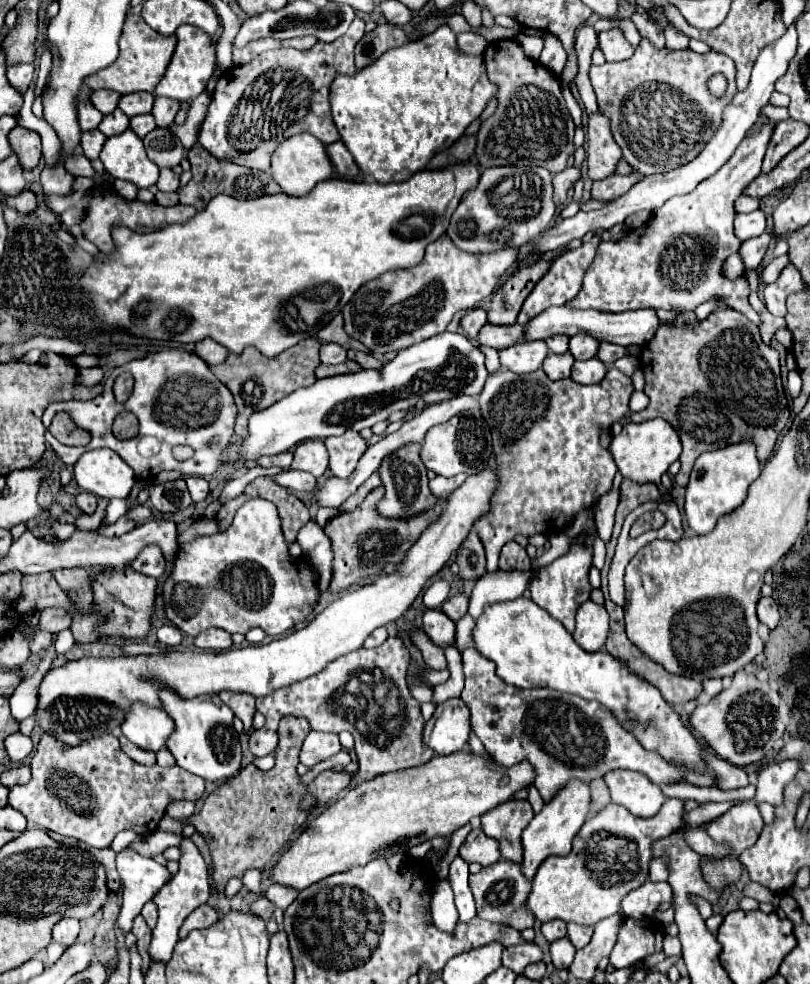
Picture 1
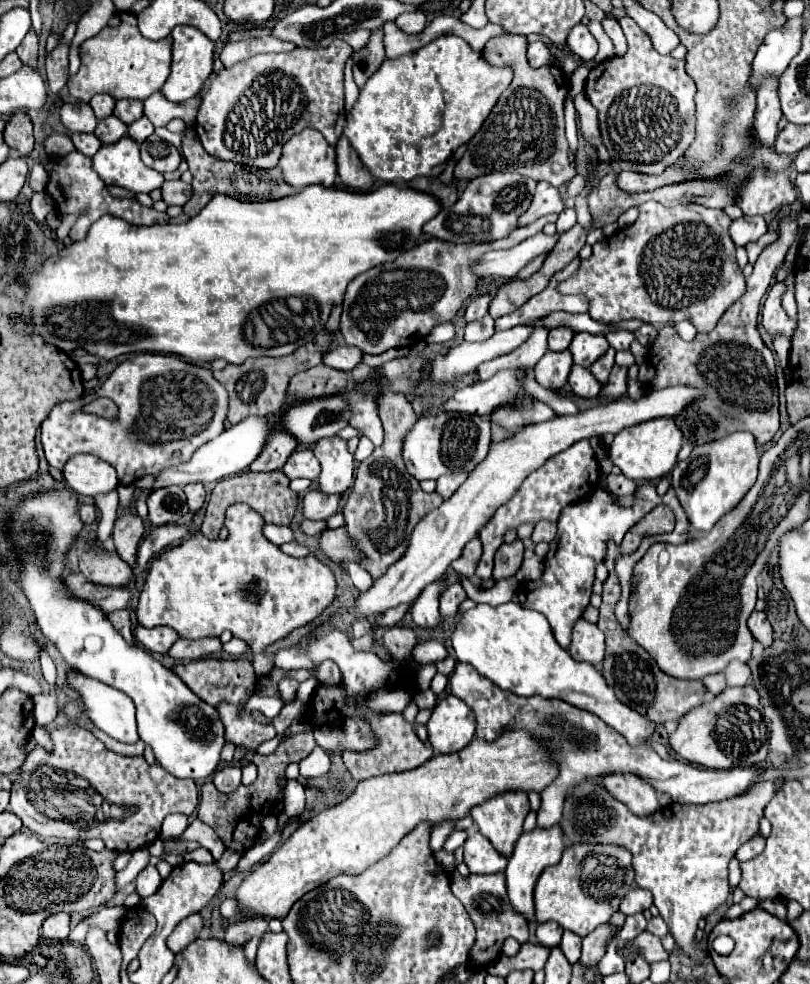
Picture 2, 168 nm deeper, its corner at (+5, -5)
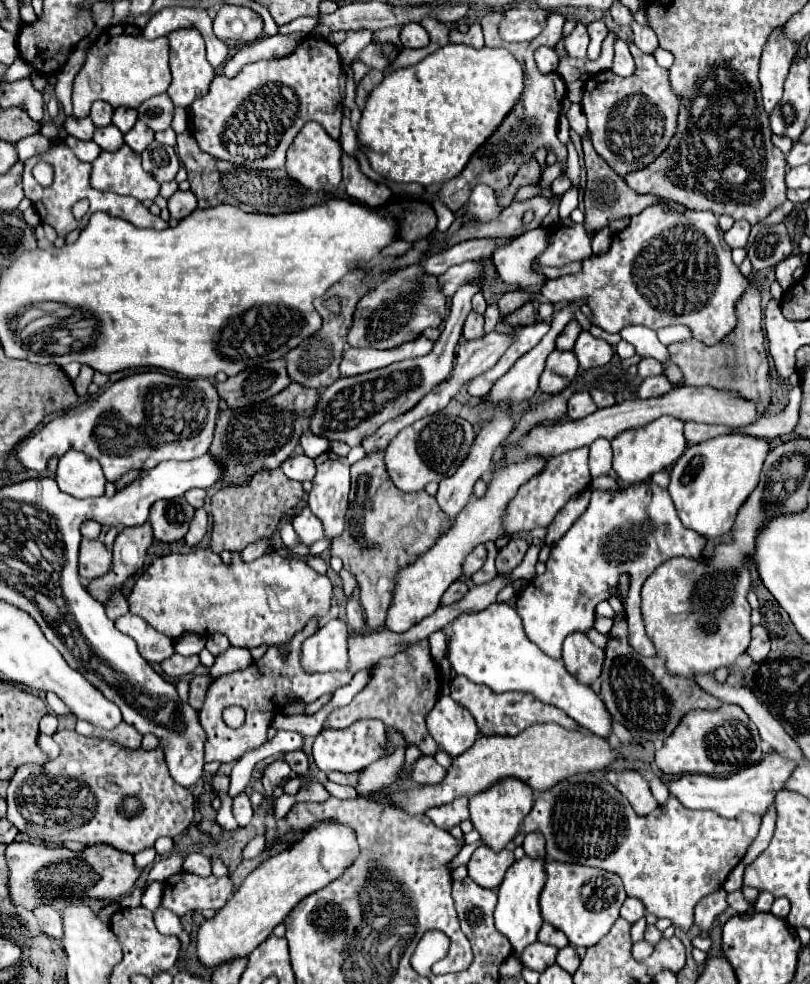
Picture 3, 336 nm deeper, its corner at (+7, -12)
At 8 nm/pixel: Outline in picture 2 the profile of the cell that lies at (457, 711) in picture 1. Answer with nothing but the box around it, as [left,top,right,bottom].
[428,697,474,753]

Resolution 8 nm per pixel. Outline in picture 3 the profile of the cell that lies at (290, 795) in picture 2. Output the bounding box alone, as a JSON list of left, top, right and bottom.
[242,836,264,858]

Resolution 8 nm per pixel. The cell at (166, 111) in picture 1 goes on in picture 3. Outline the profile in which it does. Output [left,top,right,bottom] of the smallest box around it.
[138,94,174,132]

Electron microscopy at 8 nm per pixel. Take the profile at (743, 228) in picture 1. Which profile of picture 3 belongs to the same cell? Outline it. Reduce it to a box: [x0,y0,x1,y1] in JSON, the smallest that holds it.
[724,220,750,248]

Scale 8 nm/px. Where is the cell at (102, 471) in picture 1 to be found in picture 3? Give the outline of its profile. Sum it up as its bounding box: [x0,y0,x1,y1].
[56,450,106,498]

